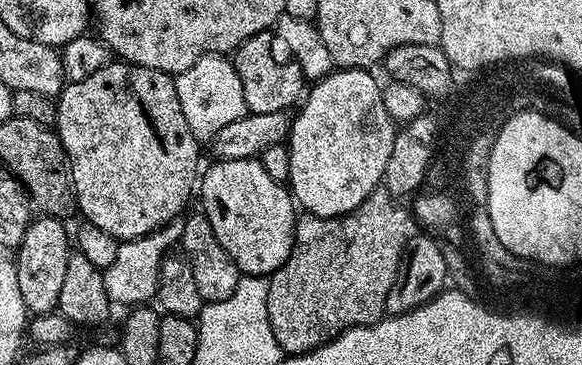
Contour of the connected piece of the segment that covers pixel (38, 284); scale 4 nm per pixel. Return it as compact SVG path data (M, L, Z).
M34 217L21 245L16 247L19 291L30 315L52 314L58 309L59 292L63 292L63 279L67 276L67 260L71 253L71 234L65 231L65 225L59 218Z

